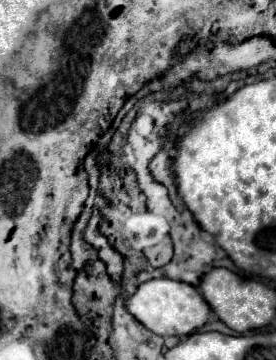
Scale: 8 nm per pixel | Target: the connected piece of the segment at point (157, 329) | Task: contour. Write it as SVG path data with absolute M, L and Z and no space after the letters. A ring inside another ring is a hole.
M157 278L141 284L137 292L129 298L127 310L149 330L159 336L187 336L199 328L203 328L211 320L211 306L205 302L201 292L185 282Z

